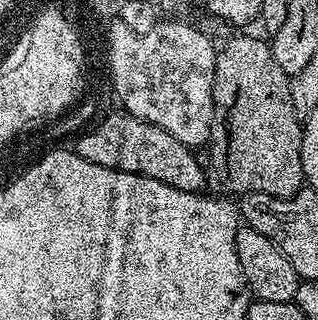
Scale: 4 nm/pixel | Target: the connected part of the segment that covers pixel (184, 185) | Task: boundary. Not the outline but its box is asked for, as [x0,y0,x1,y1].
[82,112,205,193]

